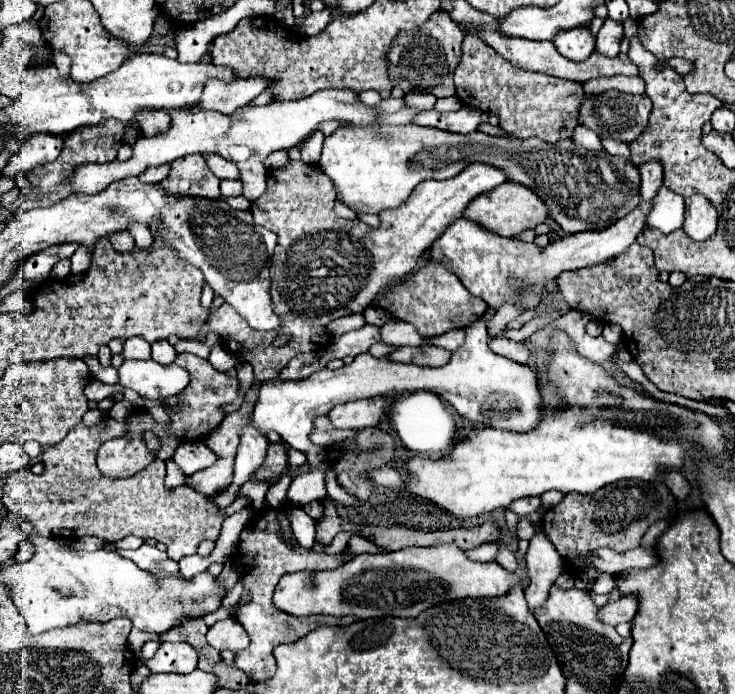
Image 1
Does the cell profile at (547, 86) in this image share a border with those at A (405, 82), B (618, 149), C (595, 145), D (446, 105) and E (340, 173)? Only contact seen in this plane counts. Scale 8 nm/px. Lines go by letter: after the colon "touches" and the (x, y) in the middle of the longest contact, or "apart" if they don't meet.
A: touches (457, 64)
B: apart
C: touches (573, 130)
D: touches (459, 100)
E: touches (541, 139)

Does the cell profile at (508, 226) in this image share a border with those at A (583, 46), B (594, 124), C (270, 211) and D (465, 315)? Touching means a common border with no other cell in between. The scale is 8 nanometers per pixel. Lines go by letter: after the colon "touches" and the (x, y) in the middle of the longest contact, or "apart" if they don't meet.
A: apart
B: apart
C: touches (483, 194)
D: apart

